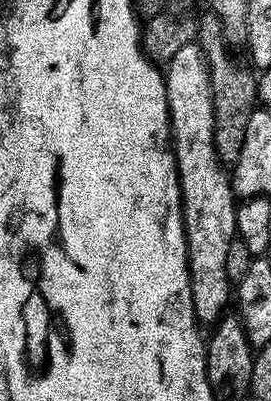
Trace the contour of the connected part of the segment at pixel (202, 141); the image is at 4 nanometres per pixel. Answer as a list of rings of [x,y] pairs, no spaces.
[[[191,43],[179,48],[169,59],[163,70],[166,97],[172,125],[172,143],[176,151],[176,166],[180,176],[180,203],[184,214],[184,234],[188,244],[188,270],[190,289],[194,299],[196,319],[201,326],[212,327],[225,316],[230,305],[230,282],[226,275],[226,254],[230,243],[237,240],[236,206],[238,198],[232,192],[230,173],[221,165],[214,147],[214,99],[212,98],[212,76],[208,70],[208,54],[199,44]]]

